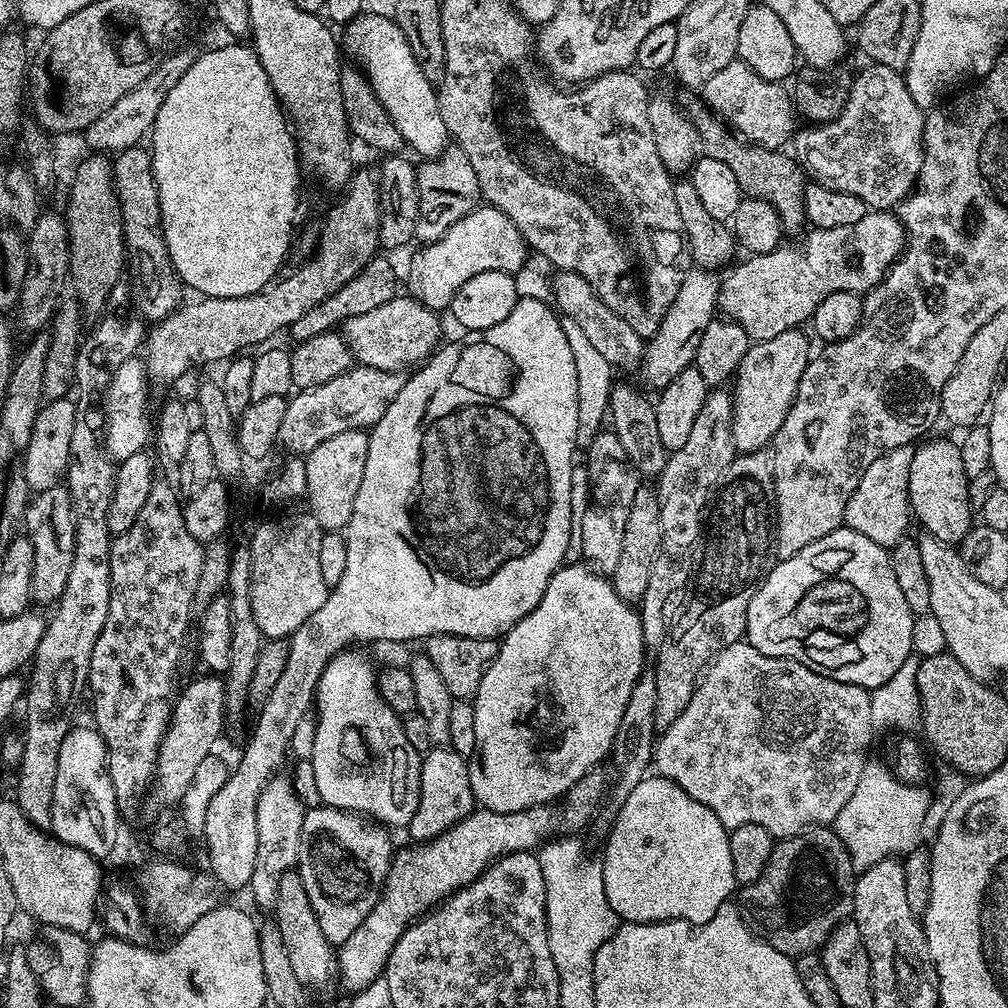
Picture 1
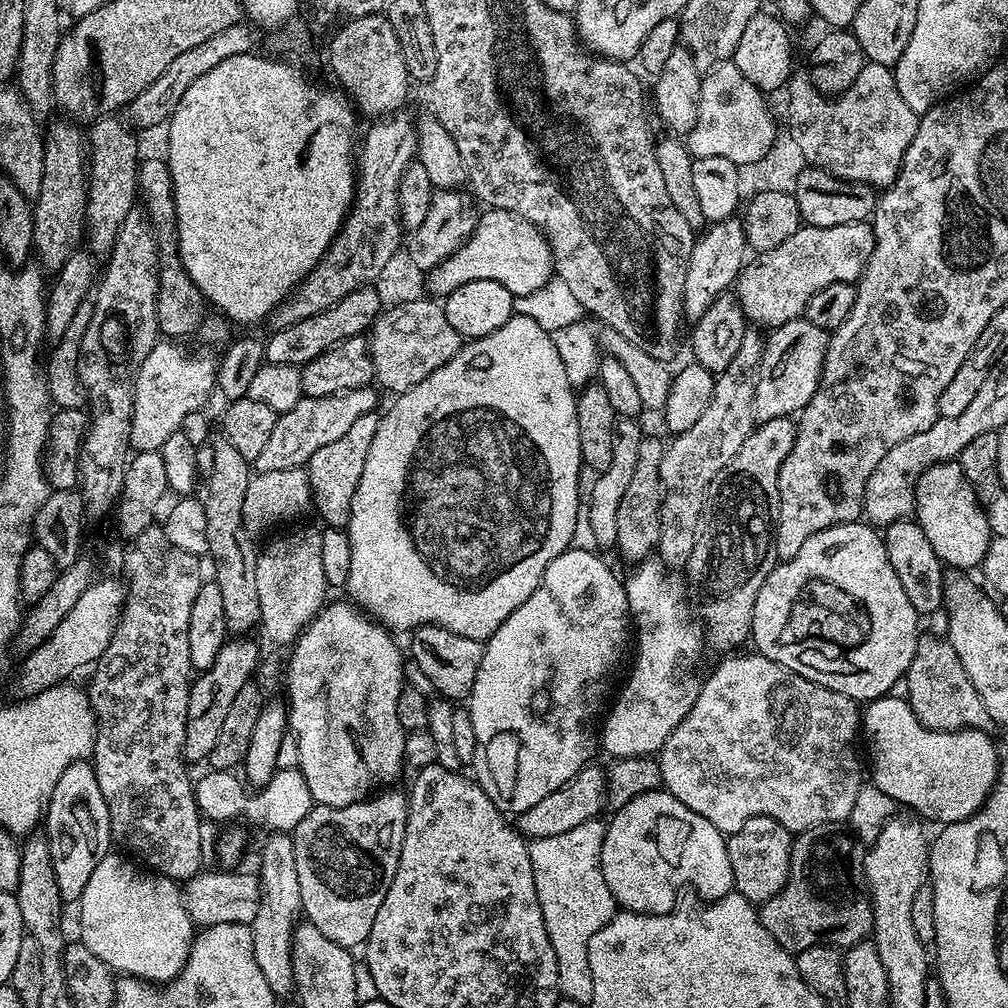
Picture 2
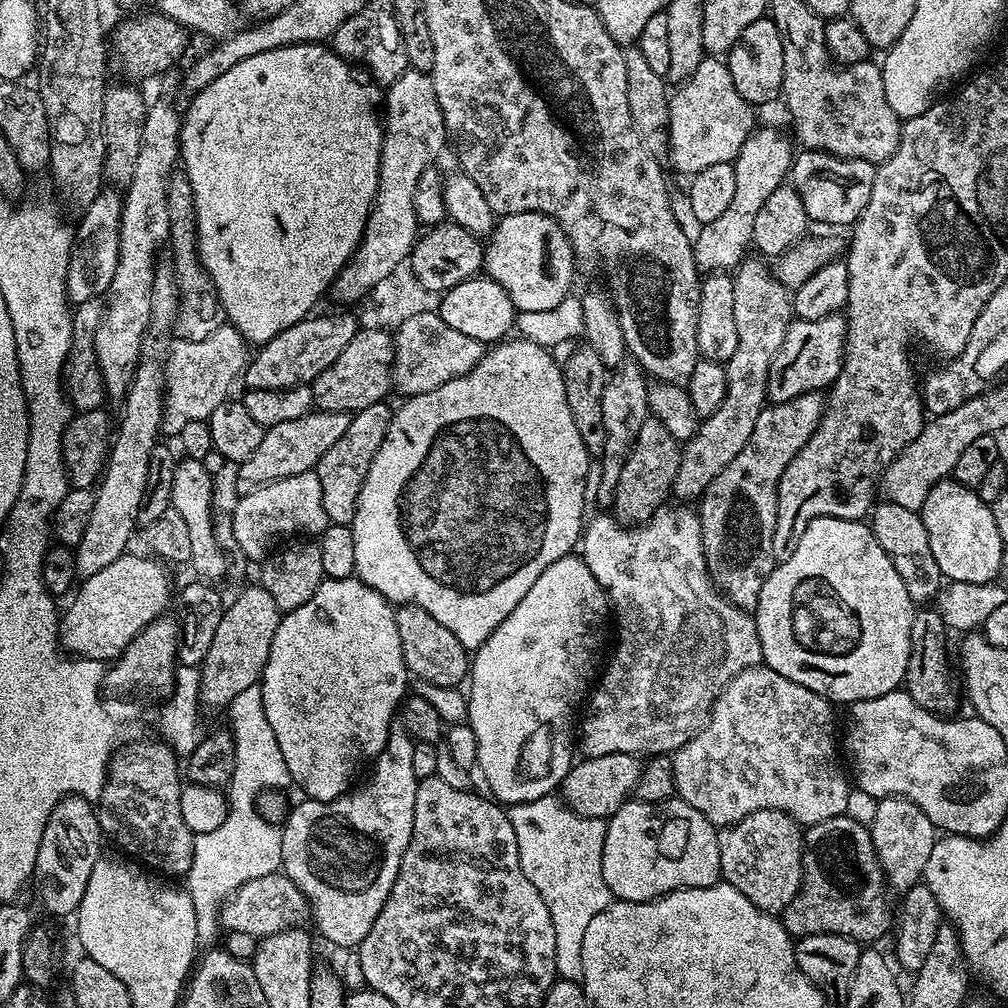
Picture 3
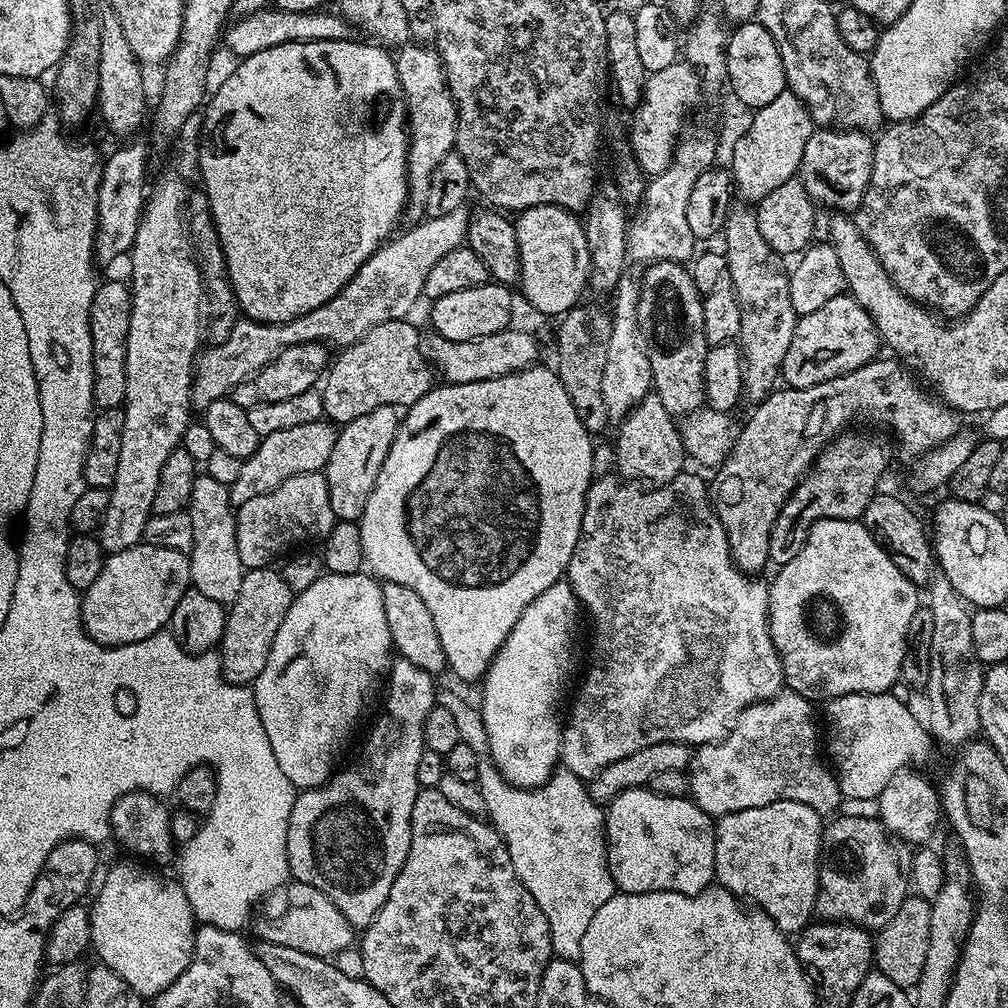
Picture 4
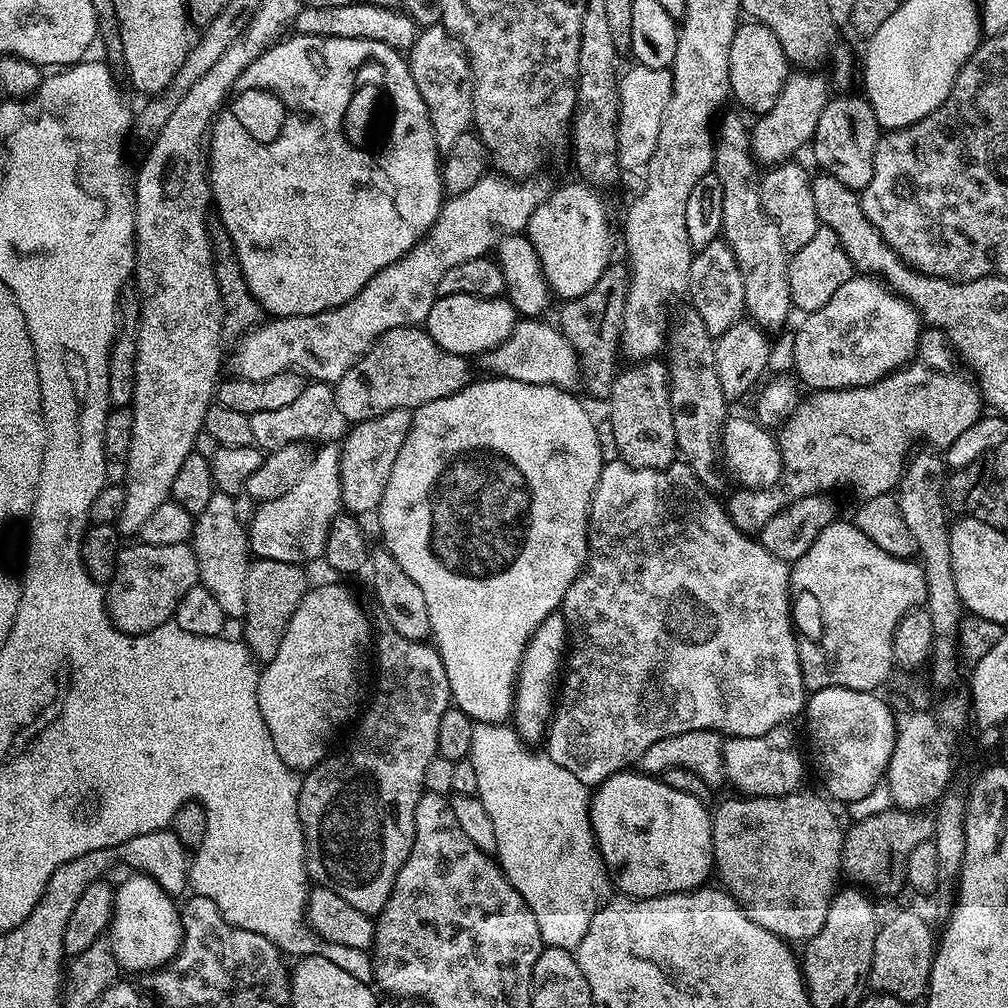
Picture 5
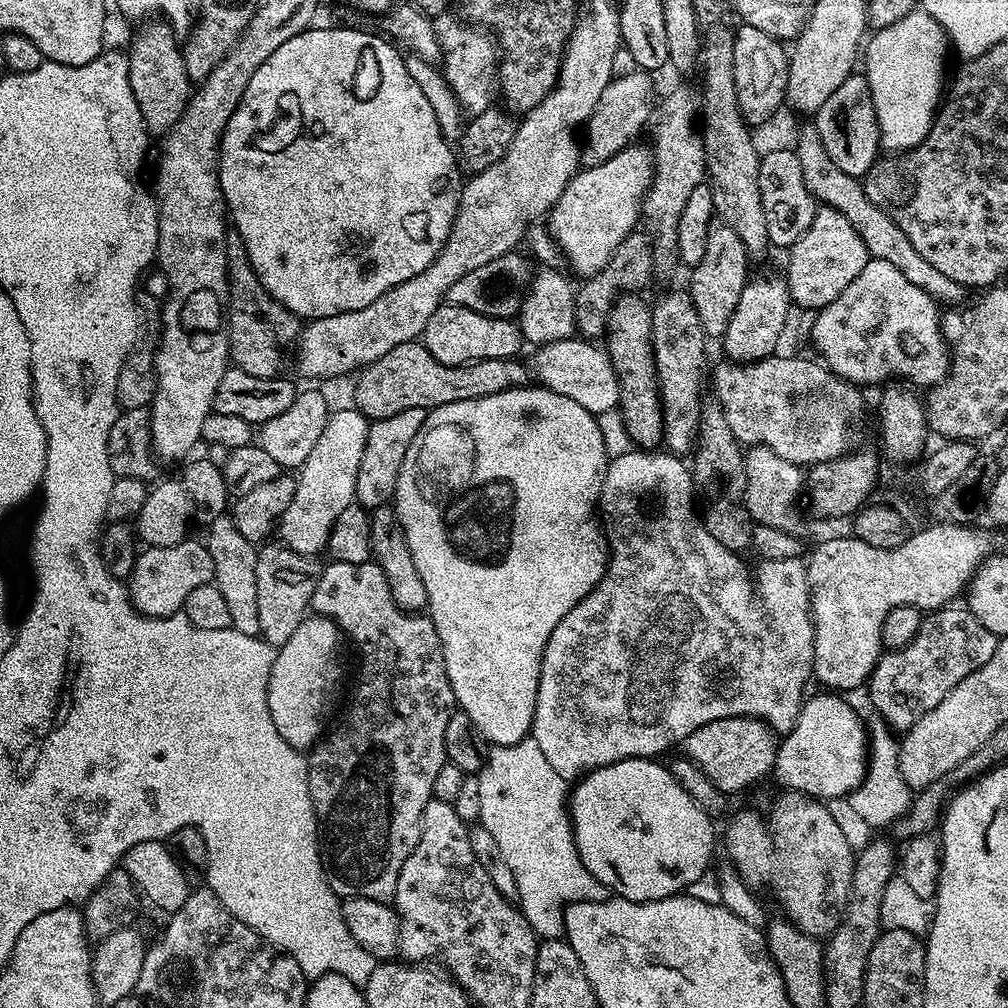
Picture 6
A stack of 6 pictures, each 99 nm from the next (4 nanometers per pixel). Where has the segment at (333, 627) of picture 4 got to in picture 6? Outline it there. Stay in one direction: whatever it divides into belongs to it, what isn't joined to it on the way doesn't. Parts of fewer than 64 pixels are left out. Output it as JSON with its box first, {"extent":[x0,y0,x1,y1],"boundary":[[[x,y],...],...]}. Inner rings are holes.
{"extent":[268,614,340,750],"boundary":[[[309,614],[294,630],[290,642],[276,648],[268,683],[268,705],[274,726],[290,746],[308,750],[325,735],[328,707],[340,684],[340,627],[324,616]]]}

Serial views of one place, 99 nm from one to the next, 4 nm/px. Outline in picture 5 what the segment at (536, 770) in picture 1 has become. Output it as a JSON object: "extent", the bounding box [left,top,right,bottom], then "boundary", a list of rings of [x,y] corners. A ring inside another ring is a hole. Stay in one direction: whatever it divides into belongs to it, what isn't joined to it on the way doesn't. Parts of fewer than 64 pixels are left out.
{"extent":[511,614,567,742],"boundary":[[[553,614],[541,622],[524,651],[520,672],[516,675],[516,703],[512,706],[511,719],[519,736],[526,742],[545,739],[553,712],[554,689],[562,672],[562,653],[566,648],[566,639],[567,624],[564,618],[560,614]]]}

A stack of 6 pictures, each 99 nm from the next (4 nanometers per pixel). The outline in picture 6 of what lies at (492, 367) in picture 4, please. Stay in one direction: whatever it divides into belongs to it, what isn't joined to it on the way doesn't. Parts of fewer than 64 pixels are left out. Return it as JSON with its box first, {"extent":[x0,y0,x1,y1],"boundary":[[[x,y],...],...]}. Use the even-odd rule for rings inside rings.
{"extent":[530,338,620,414],"boundary":[[[588,338],[559,340],[539,345],[530,359],[530,372],[541,385],[562,398],[570,398],[582,406],[582,410],[593,414],[615,409],[620,402],[620,387],[614,366],[607,351],[599,343]]]}

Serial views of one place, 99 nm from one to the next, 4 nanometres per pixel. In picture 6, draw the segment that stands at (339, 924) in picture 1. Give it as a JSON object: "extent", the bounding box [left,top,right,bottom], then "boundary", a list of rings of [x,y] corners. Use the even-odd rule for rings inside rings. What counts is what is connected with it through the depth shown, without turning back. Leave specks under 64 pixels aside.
{"extent":[307,560,458,902],"boundary":[[[332,560],[328,562],[328,565],[325,563],[318,578],[318,586],[314,586],[310,608],[315,615],[324,616],[327,620],[332,620],[336,623],[340,627],[341,633],[347,639],[349,636],[352,639],[353,646],[360,651],[360,677],[356,680],[356,693],[353,694],[352,701],[349,702],[348,709],[345,710],[344,717],[340,720],[340,725],[333,732],[331,729],[311,749],[310,755],[307,757],[308,785],[310,786],[312,805],[316,811],[318,835],[322,845],[324,873],[328,876],[328,885],[330,885],[337,897],[351,898],[361,896],[362,898],[388,902],[395,897],[396,887],[398,886],[398,874],[420,837],[422,810],[426,810],[426,802],[432,799],[434,777],[438,775],[438,770],[442,770],[442,766],[446,762],[446,746],[444,745],[446,725],[450,723],[450,718],[453,712],[457,711],[458,705],[454,698],[454,690],[450,686],[450,678],[446,674],[442,646],[431,616],[406,612],[403,608],[398,607],[394,602],[394,594],[390,594],[390,586],[386,582],[386,574],[382,574],[382,570],[375,562],[359,564],[358,562]]]}

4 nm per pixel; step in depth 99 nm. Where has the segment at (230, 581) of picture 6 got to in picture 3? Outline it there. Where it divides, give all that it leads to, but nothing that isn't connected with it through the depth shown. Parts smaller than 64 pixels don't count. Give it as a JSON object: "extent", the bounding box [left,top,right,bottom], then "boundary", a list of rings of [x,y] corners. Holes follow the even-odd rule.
{"extent":[171,459,229,582],"boundary":[[[181,459],[174,470],[174,490],[171,507],[182,514],[184,537],[190,546],[190,568],[204,582],[220,582],[228,568],[229,557],[216,540],[214,534],[214,507],[212,508],[212,482],[214,476],[207,472],[203,460]]]}

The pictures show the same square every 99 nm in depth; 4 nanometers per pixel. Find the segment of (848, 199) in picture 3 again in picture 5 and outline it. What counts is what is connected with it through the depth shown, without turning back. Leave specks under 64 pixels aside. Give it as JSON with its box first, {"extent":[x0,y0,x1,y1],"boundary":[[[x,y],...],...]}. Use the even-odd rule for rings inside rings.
{"extent":[810,95,882,190],"boundary":[[[863,95],[836,96],[829,99],[818,118],[818,126],[810,141],[817,169],[838,178],[842,186],[862,190],[874,174],[874,150],[878,146],[882,129],[870,102]]]}

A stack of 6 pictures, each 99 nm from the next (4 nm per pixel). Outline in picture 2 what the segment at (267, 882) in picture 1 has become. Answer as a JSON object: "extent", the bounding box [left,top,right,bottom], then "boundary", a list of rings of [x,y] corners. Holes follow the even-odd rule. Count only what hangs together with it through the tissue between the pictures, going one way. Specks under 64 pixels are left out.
{"extent":[251,834,300,997],"boundary":[[[272,834],[260,852],[260,905],[258,914],[251,922],[255,959],[263,977],[277,997],[291,993],[292,981],[292,932],[298,923],[300,887],[298,886],[298,862],[294,858],[291,835]]]}

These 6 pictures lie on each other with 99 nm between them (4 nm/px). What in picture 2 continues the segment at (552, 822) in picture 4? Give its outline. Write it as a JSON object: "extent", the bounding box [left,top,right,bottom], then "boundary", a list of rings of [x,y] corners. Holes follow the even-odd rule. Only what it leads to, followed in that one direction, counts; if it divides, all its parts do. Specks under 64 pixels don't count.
{"extent":[528,819,618,1006],"boundary":[[[603,819],[587,820],[582,826],[574,826],[574,830],[566,830],[566,834],[538,838],[528,845],[546,934],[558,962],[561,997],[582,1006],[591,1005],[594,998],[594,977],[590,975],[588,957],[590,938],[614,919],[618,911],[614,894],[610,894],[610,886],[606,886],[606,878],[602,878],[600,855],[605,827]]]}

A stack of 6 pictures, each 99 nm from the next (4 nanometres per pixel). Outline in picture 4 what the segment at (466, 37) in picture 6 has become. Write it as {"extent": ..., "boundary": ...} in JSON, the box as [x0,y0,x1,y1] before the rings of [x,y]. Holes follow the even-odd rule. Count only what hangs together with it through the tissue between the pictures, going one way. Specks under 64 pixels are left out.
{"extent":[394,42,458,222],"boundary":[[[409,42],[399,49],[395,53],[394,59],[396,61],[396,69],[398,70],[398,82],[402,86],[406,97],[406,103],[408,105],[408,203],[406,205],[406,216],[409,221],[419,222],[425,219],[426,213],[424,207],[426,206],[426,194],[430,194],[430,178],[434,174],[434,170],[438,166],[438,162],[442,162],[442,158],[446,158],[446,154],[450,154],[456,146],[456,122],[458,119],[458,109],[456,106],[456,100],[452,96],[452,91],[448,85],[448,76],[444,72],[444,63],[440,57],[439,52],[436,51],[435,47],[426,44],[417,44],[415,42]]]}

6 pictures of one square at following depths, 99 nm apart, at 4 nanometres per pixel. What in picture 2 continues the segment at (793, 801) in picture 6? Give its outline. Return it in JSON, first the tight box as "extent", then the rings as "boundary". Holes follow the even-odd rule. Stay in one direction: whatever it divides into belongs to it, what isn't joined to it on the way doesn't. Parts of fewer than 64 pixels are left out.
{"extent":[727,816,793,906],"boundary":[[[765,816],[750,818],[742,825],[742,830],[731,833],[727,842],[733,889],[757,906],[774,898],[788,877],[793,839],[793,833],[788,832],[782,822],[774,822],[774,818]]]}

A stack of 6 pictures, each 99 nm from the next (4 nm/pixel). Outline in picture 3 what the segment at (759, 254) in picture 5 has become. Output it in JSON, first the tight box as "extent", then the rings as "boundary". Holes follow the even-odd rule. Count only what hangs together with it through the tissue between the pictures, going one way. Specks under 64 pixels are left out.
{"extent":[672,258,794,502],"boundary":[[[744,258],[734,269],[732,281],[734,282],[734,318],[738,325],[738,346],[733,356],[724,364],[726,398],[722,398],[722,406],[718,406],[714,414],[703,417],[696,433],[683,445],[678,474],[672,487],[675,499],[680,502],[692,502],[703,496],[704,489],[710,486],[710,482],[714,482],[714,478],[718,478],[718,474],[722,474],[727,464],[734,462],[734,458],[746,446],[750,434],[754,434],[754,422],[758,422],[758,414],[766,407],[768,400],[768,379],[774,354],[778,354],[782,346],[782,338],[786,338],[788,325],[794,319],[789,289],[784,287],[769,265],[768,268],[764,265],[767,263],[763,259],[755,259]]]}

